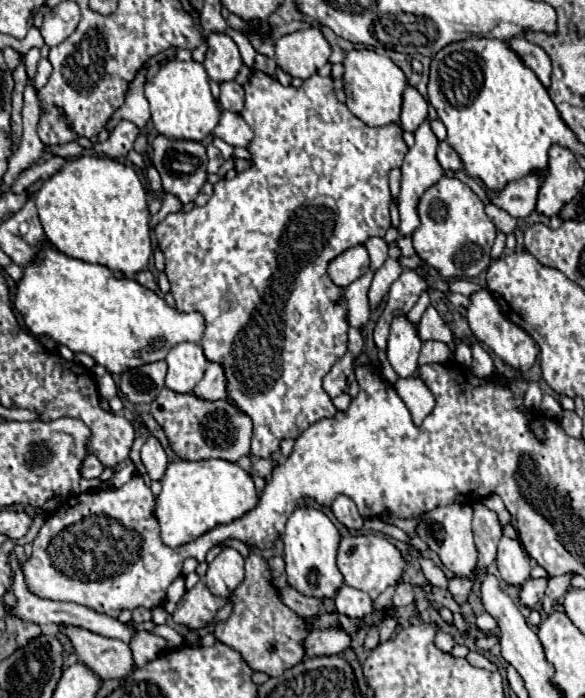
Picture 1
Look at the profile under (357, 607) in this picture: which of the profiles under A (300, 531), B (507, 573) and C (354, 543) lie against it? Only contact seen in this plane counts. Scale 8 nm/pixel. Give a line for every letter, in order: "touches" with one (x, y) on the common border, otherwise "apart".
A: touches (338, 589)
B: apart
C: touches (360, 590)

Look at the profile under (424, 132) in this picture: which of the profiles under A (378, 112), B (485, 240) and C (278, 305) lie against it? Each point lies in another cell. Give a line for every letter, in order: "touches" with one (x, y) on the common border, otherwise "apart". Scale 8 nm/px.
A: apart
B: touches (417, 203)
C: touches (403, 158)

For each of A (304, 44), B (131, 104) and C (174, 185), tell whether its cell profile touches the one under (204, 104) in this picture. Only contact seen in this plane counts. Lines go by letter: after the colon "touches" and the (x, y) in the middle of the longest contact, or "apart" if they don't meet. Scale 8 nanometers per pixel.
A: apart
B: touches (147, 102)
C: touches (177, 138)

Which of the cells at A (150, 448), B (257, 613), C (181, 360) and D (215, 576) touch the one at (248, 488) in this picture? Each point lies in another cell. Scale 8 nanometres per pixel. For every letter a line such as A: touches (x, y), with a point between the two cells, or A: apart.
A: touches (164, 471)
B: apart
C: apart
D: apart

